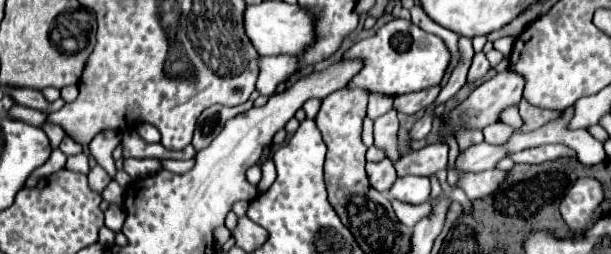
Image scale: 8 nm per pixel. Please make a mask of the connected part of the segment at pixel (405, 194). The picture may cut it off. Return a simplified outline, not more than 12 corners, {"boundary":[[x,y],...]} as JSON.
{"boundary":[[407,175],[389,195],[423,203],[431,191],[429,177]]}

